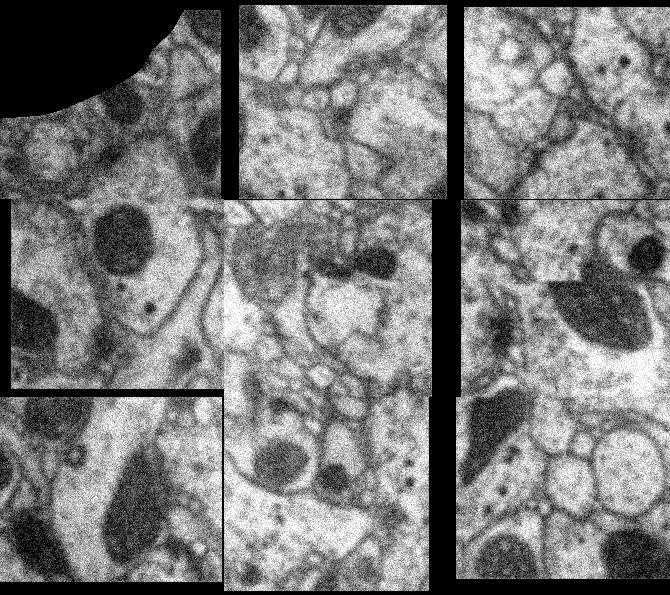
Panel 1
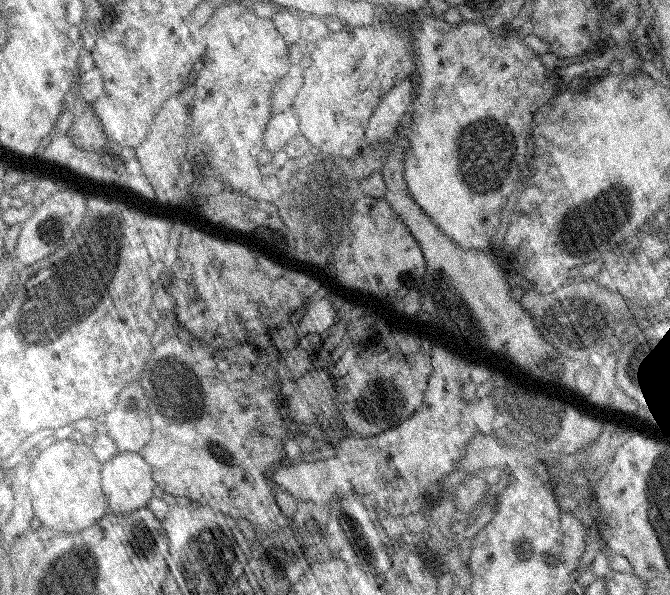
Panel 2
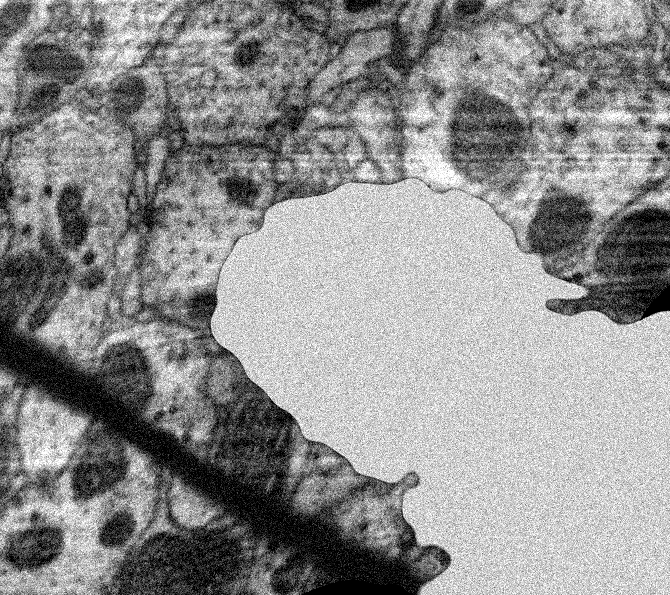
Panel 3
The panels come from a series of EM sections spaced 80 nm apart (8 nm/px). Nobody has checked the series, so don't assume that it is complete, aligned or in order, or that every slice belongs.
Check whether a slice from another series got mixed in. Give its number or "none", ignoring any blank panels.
none

